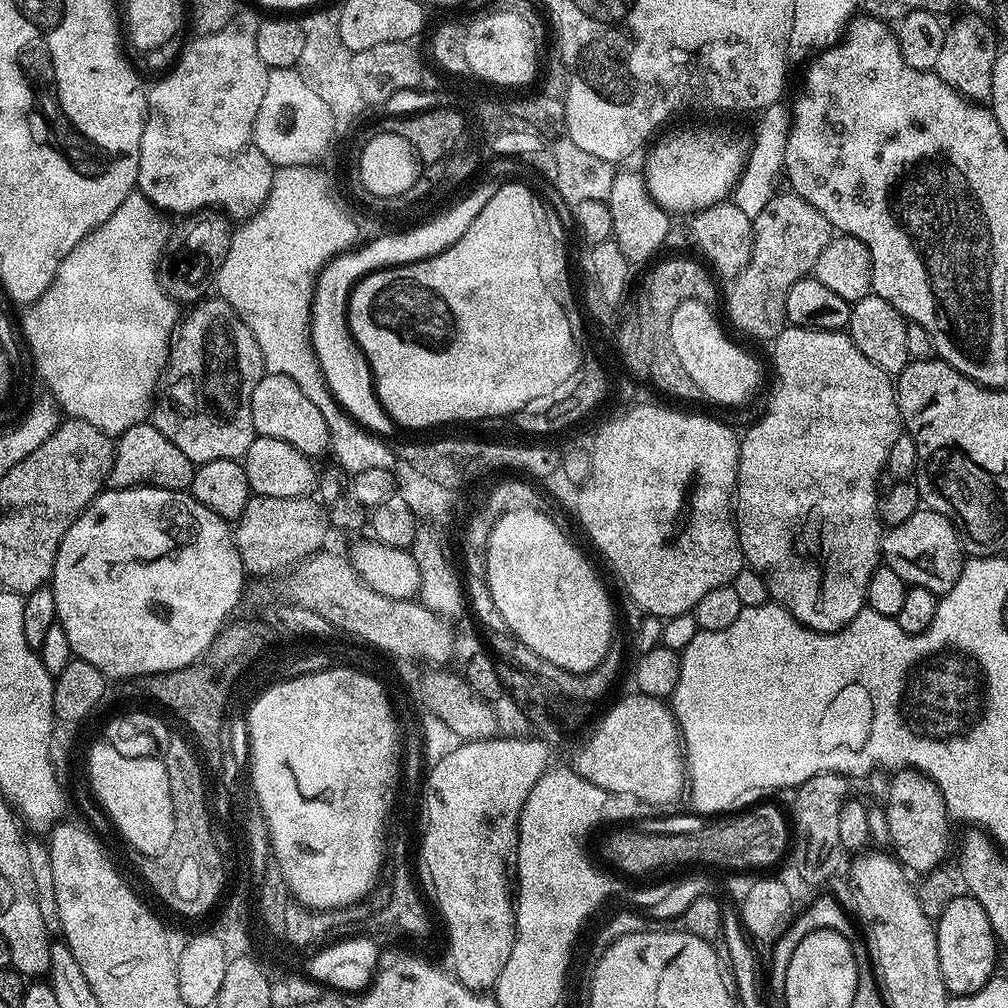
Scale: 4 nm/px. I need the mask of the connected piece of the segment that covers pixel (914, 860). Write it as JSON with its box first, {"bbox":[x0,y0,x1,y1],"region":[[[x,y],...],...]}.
{"bbox":[883,766,948,874],"region":[[[904,766],[888,784],[888,801],[883,801],[886,824],[889,827],[890,848],[897,860],[912,874],[931,872],[945,863],[944,855],[948,852],[948,807],[944,805],[944,795],[940,788],[923,772],[917,772],[911,766]]]}

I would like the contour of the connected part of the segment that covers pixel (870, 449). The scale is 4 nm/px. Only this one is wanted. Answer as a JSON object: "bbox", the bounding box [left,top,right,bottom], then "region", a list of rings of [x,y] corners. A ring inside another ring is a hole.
{"bbox":[734,326,902,632],"region":[[[786,326],[771,348],[772,360],[776,363],[776,389],[772,392],[768,413],[740,440],[740,461],[734,493],[736,533],[740,536],[740,549],[744,552],[747,567],[764,577],[768,595],[775,603],[781,604],[799,624],[804,624],[815,632],[836,632],[845,628],[859,612],[865,611],[866,586],[870,586],[870,574],[874,574],[882,560],[878,485],[885,471],[886,458],[890,458],[890,446],[894,446],[894,442],[902,434],[894,380],[881,368],[874,366],[874,362],[870,362],[870,358],[866,358],[866,354],[862,354],[862,350],[858,350],[858,346],[854,346],[852,339],[844,332],[819,332],[813,328]]]}

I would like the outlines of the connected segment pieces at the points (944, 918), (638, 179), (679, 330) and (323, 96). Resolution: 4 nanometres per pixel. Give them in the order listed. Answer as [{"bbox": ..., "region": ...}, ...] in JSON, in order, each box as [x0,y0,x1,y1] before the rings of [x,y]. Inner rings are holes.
[{"bbox":[934,894,998,996],"region":[[[961,894],[942,910],[939,920],[934,924],[938,942],[938,962],[942,970],[944,986],[952,996],[969,996],[992,979],[996,968],[998,941],[991,930],[986,910],[969,894]]]},{"bbox":[606,171,670,265],"region":[[[617,171],[614,186],[606,202],[610,206],[612,239],[616,241],[618,250],[622,250],[629,265],[644,263],[647,265],[653,259],[651,256],[663,246],[664,239],[668,236],[668,220],[670,220],[669,213],[665,212],[648,193],[647,179],[641,173],[639,176],[636,172]]]},{"bbox":[667,300,760,404],"region":[[[697,300],[682,302],[669,320],[667,335],[684,369],[698,384],[701,397],[709,396],[716,404],[740,404],[755,390],[760,380],[760,368],[754,357],[747,356],[724,333],[712,311],[709,305]]]},{"bbox":[297,5,368,136],"region":[[[337,5],[328,8],[318,8],[305,13],[301,17],[301,26],[306,35],[305,49],[297,64],[297,72],[309,84],[310,90],[317,94],[318,98],[330,106],[331,118],[335,122],[335,132],[343,136],[350,125],[358,116],[367,111],[368,105],[357,87],[356,81],[350,70],[352,53],[342,42],[341,38],[341,12]]]}]

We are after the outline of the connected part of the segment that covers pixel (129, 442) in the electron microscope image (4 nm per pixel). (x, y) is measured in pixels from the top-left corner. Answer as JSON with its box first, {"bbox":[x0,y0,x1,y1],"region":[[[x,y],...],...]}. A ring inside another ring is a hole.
{"bbox":[106,422,196,492],"region":[[[151,422],[136,424],[130,430],[121,433],[115,441],[116,457],[112,459],[112,469],[108,471],[106,481],[109,489],[114,488],[165,488],[171,492],[183,492],[191,489],[196,473],[192,460],[157,430]]]}

